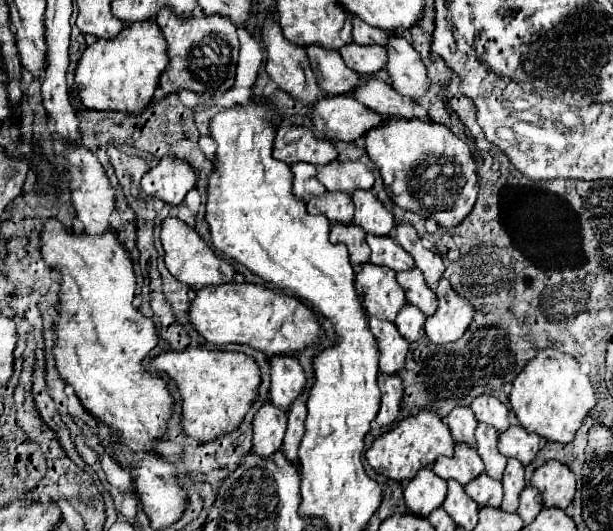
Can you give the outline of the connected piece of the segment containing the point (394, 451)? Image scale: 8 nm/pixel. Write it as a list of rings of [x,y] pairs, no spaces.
[[[421,409],[417,415],[409,415],[403,421],[399,421],[391,431],[377,435],[371,443],[371,447],[367,449],[365,457],[377,473],[383,473],[385,477],[395,479],[395,481],[403,481],[403,479],[415,477],[415,473],[421,467],[435,463],[435,459],[439,455],[451,457],[453,445],[455,445],[455,441],[449,433],[449,427],[441,421],[441,417],[435,411]]]

